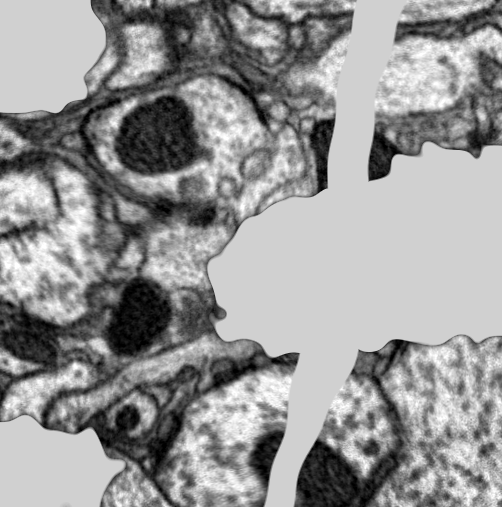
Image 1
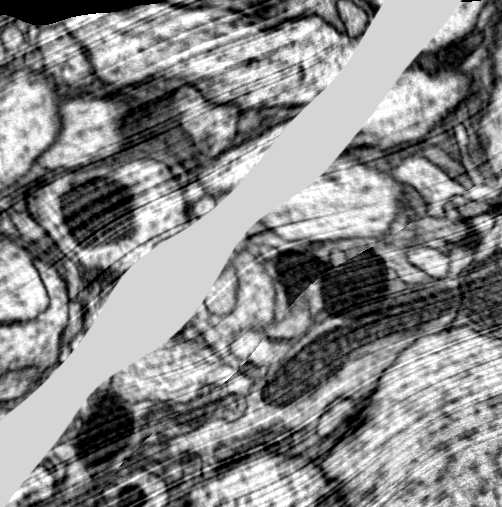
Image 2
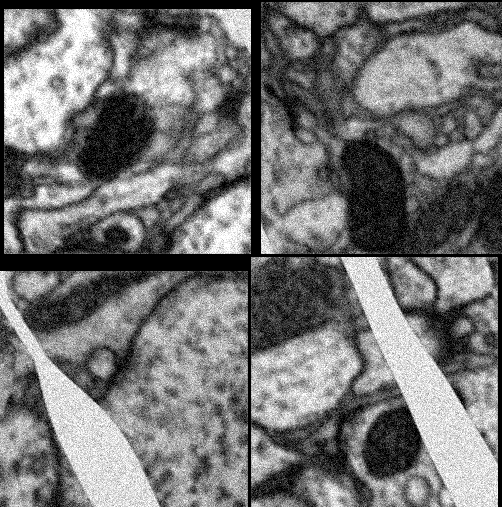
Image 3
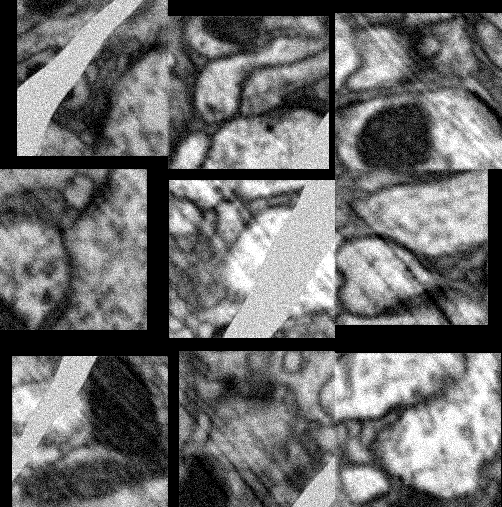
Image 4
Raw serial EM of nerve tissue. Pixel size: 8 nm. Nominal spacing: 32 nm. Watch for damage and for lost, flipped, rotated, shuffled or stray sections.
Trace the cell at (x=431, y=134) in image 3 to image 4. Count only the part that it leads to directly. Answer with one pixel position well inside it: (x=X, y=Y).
(x=324, y=323)

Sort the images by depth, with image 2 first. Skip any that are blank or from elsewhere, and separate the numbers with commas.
2, 1, 4, 3

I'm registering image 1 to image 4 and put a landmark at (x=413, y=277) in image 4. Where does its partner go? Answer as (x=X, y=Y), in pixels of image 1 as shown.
(x=7, y=143)

